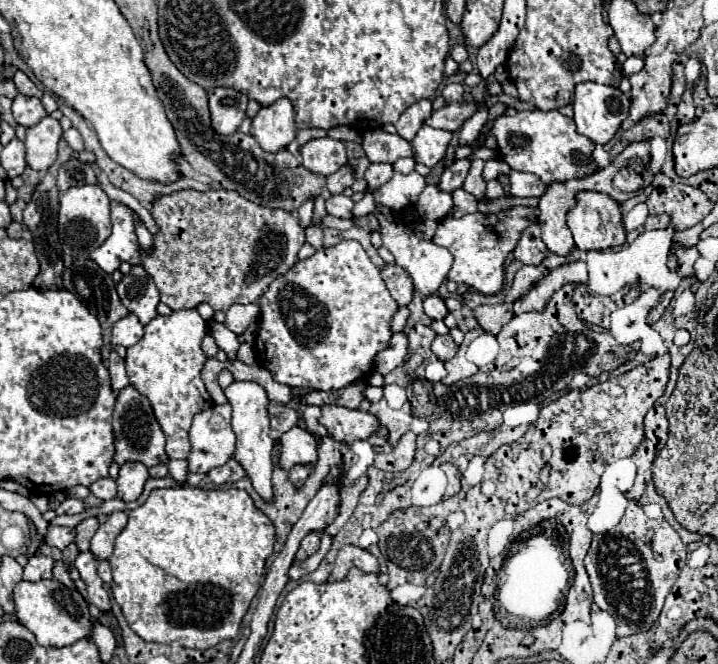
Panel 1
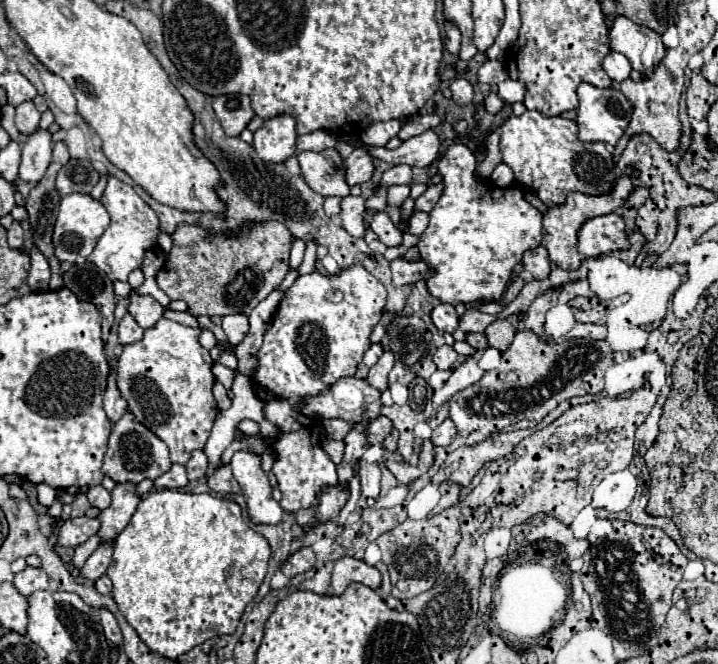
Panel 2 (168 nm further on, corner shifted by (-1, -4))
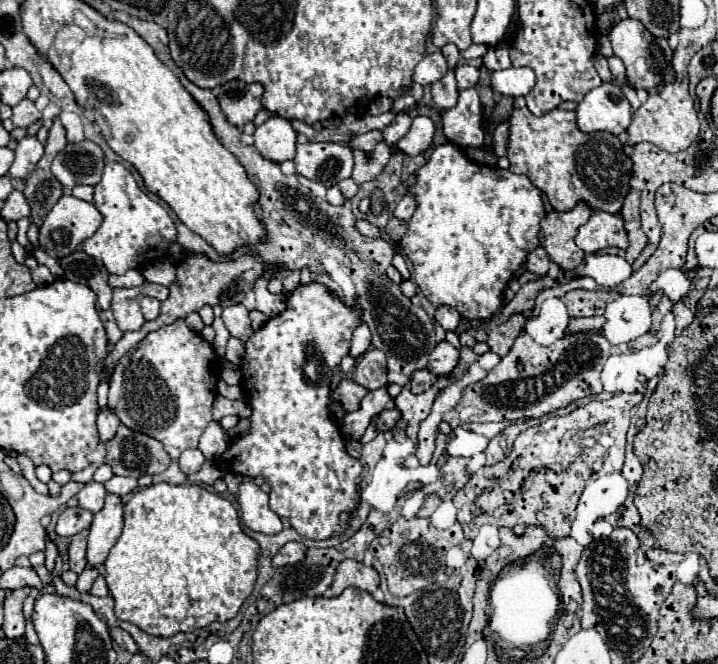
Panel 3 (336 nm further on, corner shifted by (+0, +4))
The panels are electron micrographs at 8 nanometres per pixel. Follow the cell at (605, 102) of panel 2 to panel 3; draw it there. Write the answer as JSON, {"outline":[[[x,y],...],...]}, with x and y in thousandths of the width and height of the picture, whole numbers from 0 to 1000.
{"outline":[[[837,125],[804,158],[804,191],[812,200],[843,197],[862,203],[879,185],[879,158],[857,125]]]}

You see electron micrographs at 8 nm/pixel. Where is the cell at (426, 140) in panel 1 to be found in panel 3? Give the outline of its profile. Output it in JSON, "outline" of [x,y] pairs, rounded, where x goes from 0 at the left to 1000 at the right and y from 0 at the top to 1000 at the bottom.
{"outline":[[[578,176],[575,188],[570,194],[570,200],[553,215],[556,227],[561,227],[570,236],[578,236],[584,230],[592,230],[600,221],[603,212],[603,200],[606,200],[606,188],[597,176]]]}

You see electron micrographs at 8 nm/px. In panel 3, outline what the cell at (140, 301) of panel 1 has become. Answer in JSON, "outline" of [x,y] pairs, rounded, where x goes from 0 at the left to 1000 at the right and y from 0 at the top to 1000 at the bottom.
{"outline":[[[199,447],[199,450],[196,450],[196,468],[199,468],[202,483],[219,480],[219,477],[221,477],[221,462],[224,462],[224,456],[221,456],[219,450],[213,450],[213,447]]]}

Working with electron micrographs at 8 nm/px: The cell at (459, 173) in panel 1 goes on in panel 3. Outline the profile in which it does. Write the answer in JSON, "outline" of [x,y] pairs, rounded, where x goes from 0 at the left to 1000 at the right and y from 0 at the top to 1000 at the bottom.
{"outline":[[[567,291],[550,312],[550,327],[561,330],[561,333],[570,333],[570,327],[578,321],[581,315],[581,300],[575,291]]]}

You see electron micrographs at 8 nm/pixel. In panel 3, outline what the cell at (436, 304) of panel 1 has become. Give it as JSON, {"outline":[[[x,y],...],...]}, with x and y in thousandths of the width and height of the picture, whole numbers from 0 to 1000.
{"outline":[[[611,459],[609,468],[606,468],[606,483],[620,495],[620,498],[634,498],[639,483],[642,483],[642,474],[636,465],[625,462],[625,459]]]}

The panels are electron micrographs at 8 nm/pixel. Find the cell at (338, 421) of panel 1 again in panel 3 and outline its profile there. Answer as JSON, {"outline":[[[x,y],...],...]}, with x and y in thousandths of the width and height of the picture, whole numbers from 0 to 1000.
{"outline":[[[536,616],[525,628],[525,649],[542,649],[542,646],[547,646],[547,640],[553,637],[556,628],[558,628],[558,622],[553,616]]]}

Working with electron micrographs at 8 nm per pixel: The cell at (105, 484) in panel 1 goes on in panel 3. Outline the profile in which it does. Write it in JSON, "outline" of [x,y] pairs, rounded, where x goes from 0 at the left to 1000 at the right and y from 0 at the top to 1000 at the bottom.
{"outline":[[[127,724],[121,727],[110,742],[107,742],[107,752],[110,752],[110,764],[127,770],[127,773],[135,773],[141,764],[143,764],[143,755],[146,755],[146,730],[143,727],[135,727],[135,724]]]}

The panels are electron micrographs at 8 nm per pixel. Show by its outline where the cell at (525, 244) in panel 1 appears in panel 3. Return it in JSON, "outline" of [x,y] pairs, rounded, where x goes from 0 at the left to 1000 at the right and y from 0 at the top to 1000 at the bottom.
{"outline":[[[745,372],[737,384],[734,384],[734,408],[745,411],[745,414],[762,414],[767,390],[762,384],[762,378],[756,372]]]}

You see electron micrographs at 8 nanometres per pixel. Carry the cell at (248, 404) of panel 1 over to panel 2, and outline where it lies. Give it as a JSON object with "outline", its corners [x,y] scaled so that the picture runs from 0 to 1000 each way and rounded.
{"outline":[[[334,679],[326,682],[320,703],[343,752],[348,785],[368,791],[387,791],[393,785],[396,770],[387,761],[387,755],[379,752],[379,733],[373,727],[370,712],[362,703],[362,688],[354,682]]]}

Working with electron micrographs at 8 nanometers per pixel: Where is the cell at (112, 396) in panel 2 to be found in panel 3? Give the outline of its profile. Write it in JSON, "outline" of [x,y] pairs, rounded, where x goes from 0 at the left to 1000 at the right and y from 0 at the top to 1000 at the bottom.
{"outline":[[[143,613],[138,619],[138,631],[135,631],[135,646],[138,646],[138,661],[141,664],[152,664],[152,658],[157,658],[157,652],[166,643],[166,628],[155,613]]]}

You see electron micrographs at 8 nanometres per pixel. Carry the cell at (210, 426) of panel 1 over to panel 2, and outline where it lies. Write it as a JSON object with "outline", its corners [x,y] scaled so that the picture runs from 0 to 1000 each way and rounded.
{"outline":[[[270,679],[265,694],[259,697],[259,709],[262,709],[262,721],[265,724],[276,724],[287,715],[287,706],[290,706],[290,691],[284,685],[284,679]]]}

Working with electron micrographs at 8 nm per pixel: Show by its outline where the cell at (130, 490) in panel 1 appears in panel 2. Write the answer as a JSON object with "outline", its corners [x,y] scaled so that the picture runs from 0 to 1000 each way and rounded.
{"outline":[[[170,727],[170,730],[162,730],[162,736],[156,739],[156,761],[136,776],[136,785],[139,785],[136,809],[142,818],[159,815],[181,788],[181,779],[187,776],[189,761],[195,755],[187,736],[189,730]]]}

